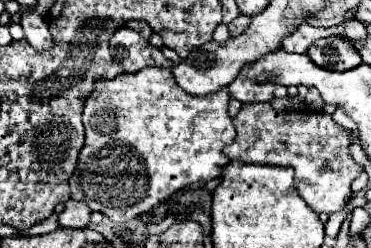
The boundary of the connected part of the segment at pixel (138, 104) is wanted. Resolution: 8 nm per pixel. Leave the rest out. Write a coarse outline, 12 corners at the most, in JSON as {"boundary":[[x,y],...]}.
{"boundary":[[99,79],[71,199],[123,225],[219,177],[229,87]]}

